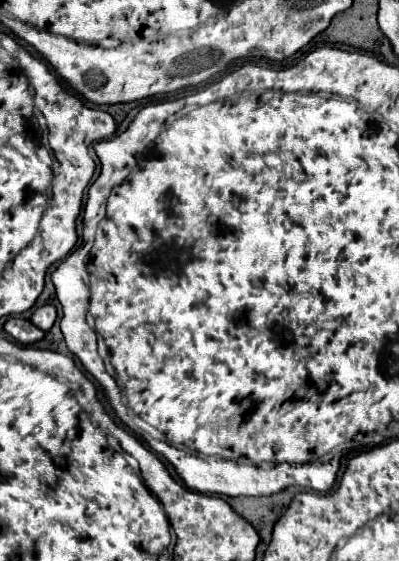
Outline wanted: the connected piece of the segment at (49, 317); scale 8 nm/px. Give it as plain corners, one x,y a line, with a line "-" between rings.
45,304
45,306
37,308
31,316
31,322
35,326
39,326
41,330
45,330
45,332
55,324
55,320
57,320
57,308
51,306
51,304

